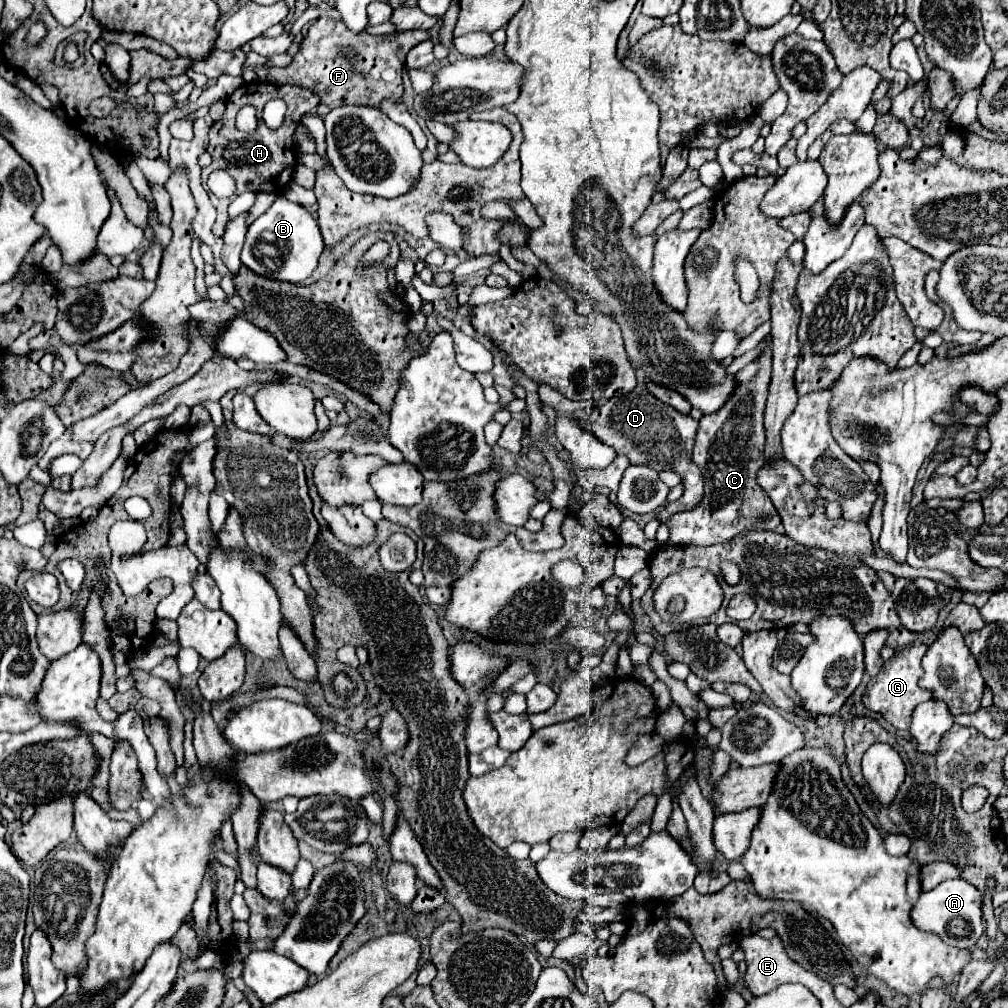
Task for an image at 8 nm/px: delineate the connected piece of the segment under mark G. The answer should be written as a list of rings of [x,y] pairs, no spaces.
[[[913,643],[913,645],[903,647],[899,653],[895,653],[891,659],[887,659],[881,665],[879,673],[871,679],[871,683],[867,685],[867,691],[863,695],[863,705],[869,711],[875,711],[875,713],[885,715],[885,719],[893,727],[897,727],[897,729],[909,729],[913,709],[919,703],[923,703],[923,701],[927,701],[927,699],[933,697],[933,693],[929,689],[919,687],[919,677],[923,677],[921,659],[927,653],[927,649],[929,647],[925,643]]]

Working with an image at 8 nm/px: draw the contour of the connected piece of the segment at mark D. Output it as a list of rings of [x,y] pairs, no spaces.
[[[639,383],[629,395],[611,397],[605,401],[599,401],[597,407],[583,411],[579,417],[581,425],[587,427],[599,441],[613,447],[619,455],[629,457],[631,465],[649,465],[655,471],[675,471],[683,479],[683,495],[674,502],[669,502],[663,507],[658,515],[658,520],[665,524],[665,521],[675,513],[683,509],[693,509],[701,497],[703,497],[703,475],[699,467],[691,461],[695,435],[699,423],[689,417],[681,415],[673,407],[661,403],[655,399],[643,383]]]

